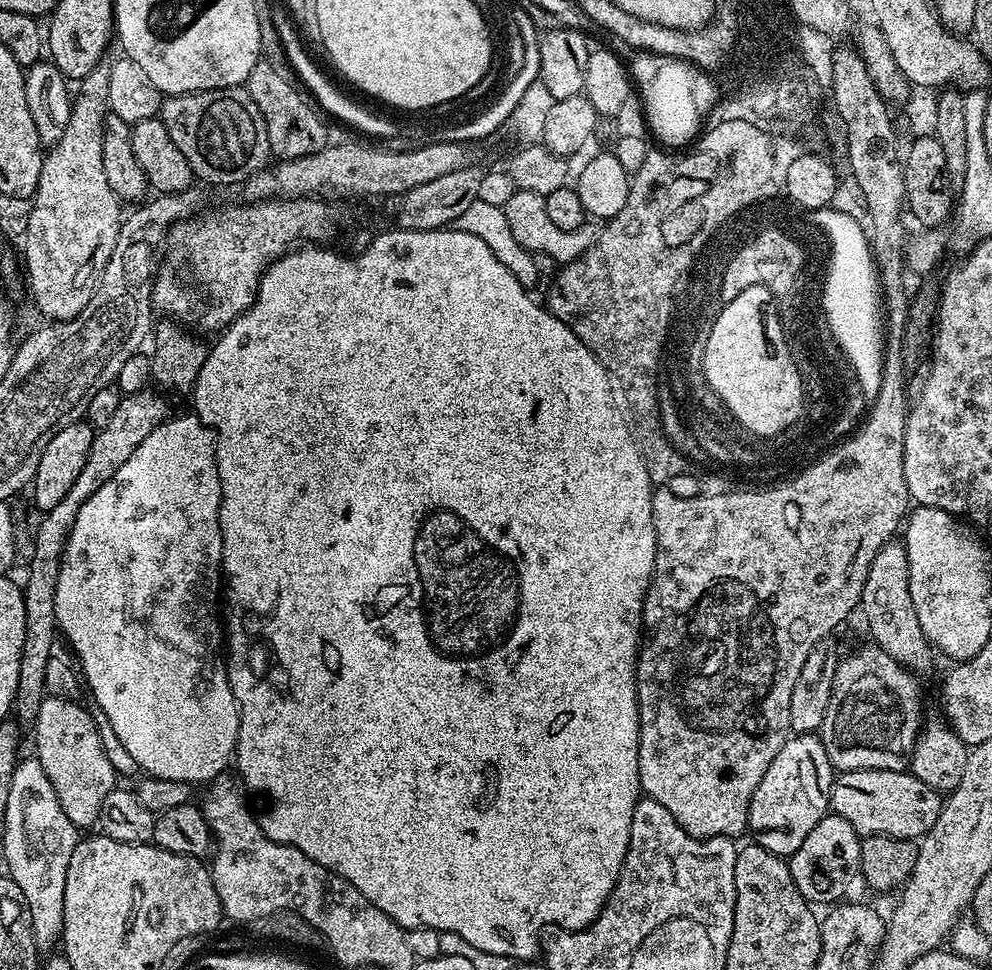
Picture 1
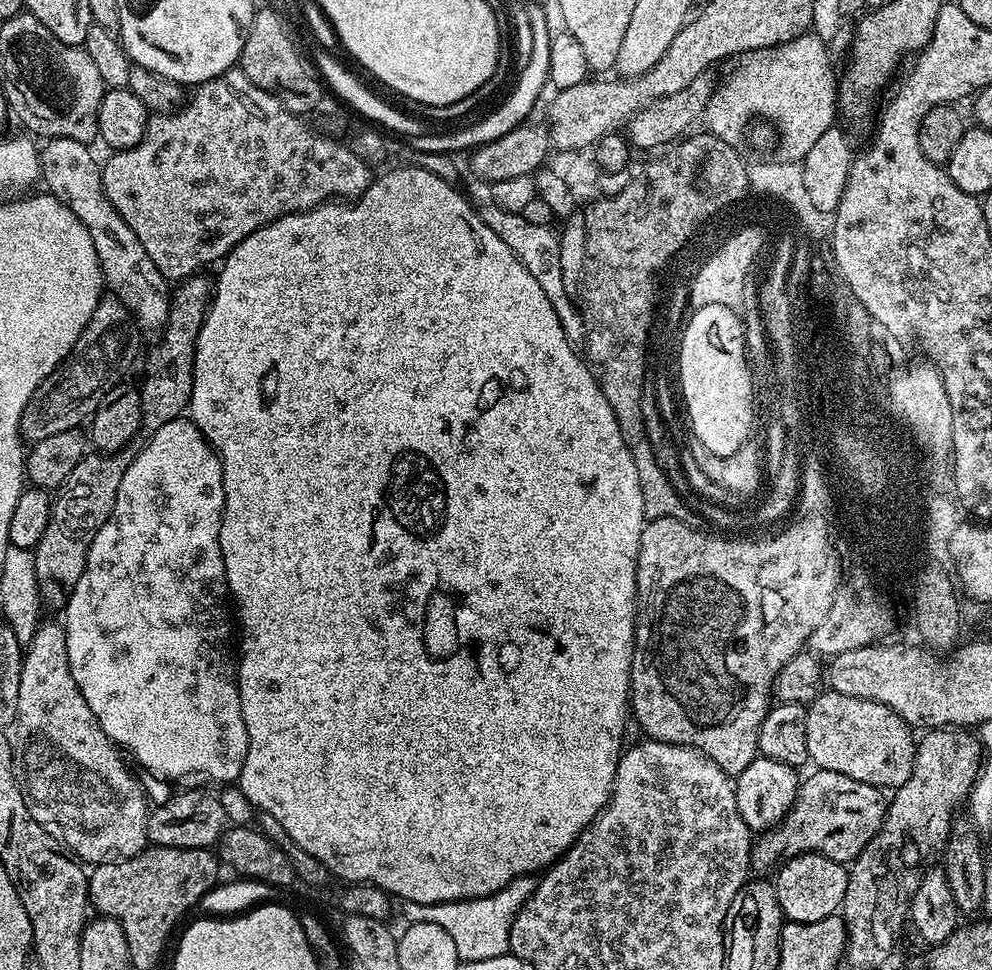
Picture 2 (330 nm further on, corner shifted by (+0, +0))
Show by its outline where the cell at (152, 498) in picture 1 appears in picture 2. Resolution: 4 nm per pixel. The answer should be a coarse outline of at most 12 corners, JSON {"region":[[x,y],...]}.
{"region":[[191,418],[126,466],[62,609],[70,674],[160,776],[248,735]]}

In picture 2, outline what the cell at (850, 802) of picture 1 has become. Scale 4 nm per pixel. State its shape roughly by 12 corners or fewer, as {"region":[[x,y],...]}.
{"region":[[823,770],[752,846],[753,873],[816,852],[847,865],[878,834],[881,789]]}

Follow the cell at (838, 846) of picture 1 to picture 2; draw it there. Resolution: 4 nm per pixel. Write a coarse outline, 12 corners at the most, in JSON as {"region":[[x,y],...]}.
{"region":[[816,852],[775,876],[785,921],[841,911],[848,868]]}

